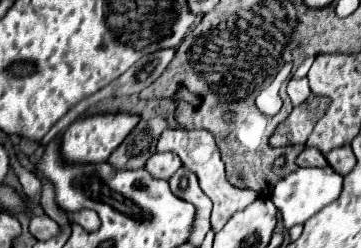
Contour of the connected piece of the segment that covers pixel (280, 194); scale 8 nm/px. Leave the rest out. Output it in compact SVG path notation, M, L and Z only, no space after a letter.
M331 166L325 168L297 168L293 174L277 182L277 186L271 190L269 198L279 208L283 216L285 228L293 228L295 224L305 224L313 214L317 214L321 208L325 208L331 200L335 200L341 194L343 176L337 174Z

